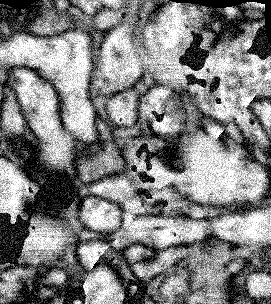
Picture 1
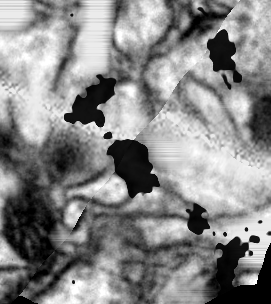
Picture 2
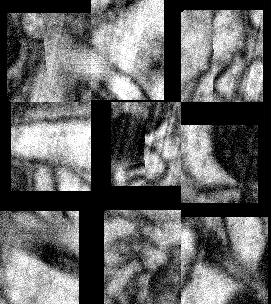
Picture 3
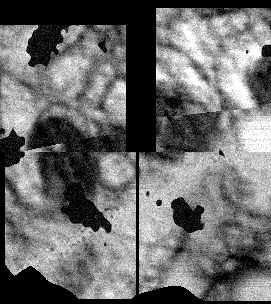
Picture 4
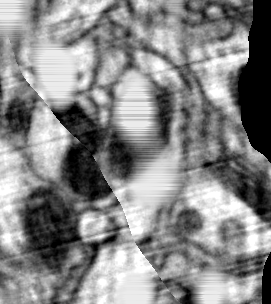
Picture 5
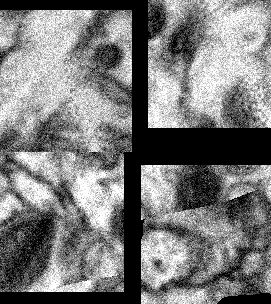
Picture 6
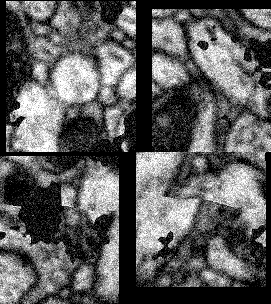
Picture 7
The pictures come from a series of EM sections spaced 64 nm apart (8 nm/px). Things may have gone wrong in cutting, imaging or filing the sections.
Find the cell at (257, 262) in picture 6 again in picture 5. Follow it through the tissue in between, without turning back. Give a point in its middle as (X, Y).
(62, 300)

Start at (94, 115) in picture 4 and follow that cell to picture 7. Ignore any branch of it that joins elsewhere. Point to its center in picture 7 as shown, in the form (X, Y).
(108, 97)

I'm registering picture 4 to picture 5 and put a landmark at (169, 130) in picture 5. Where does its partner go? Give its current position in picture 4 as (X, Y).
(222, 121)

